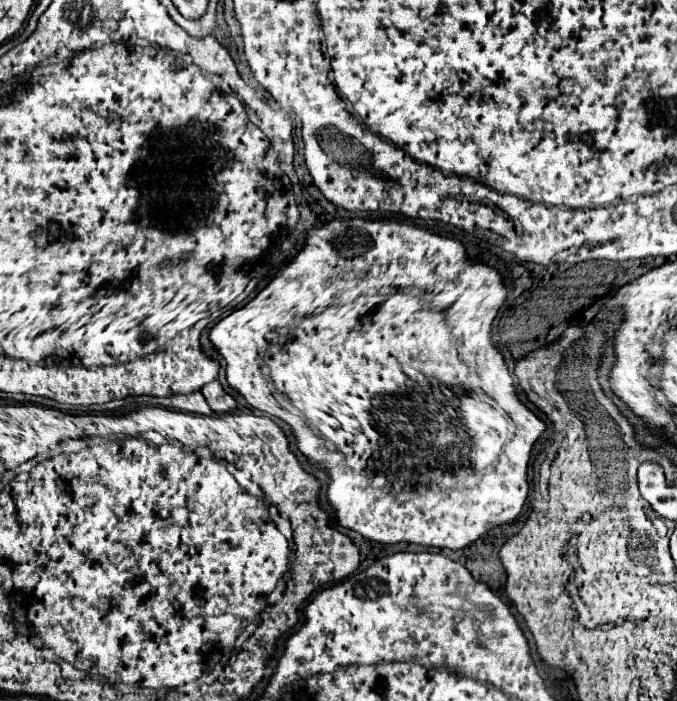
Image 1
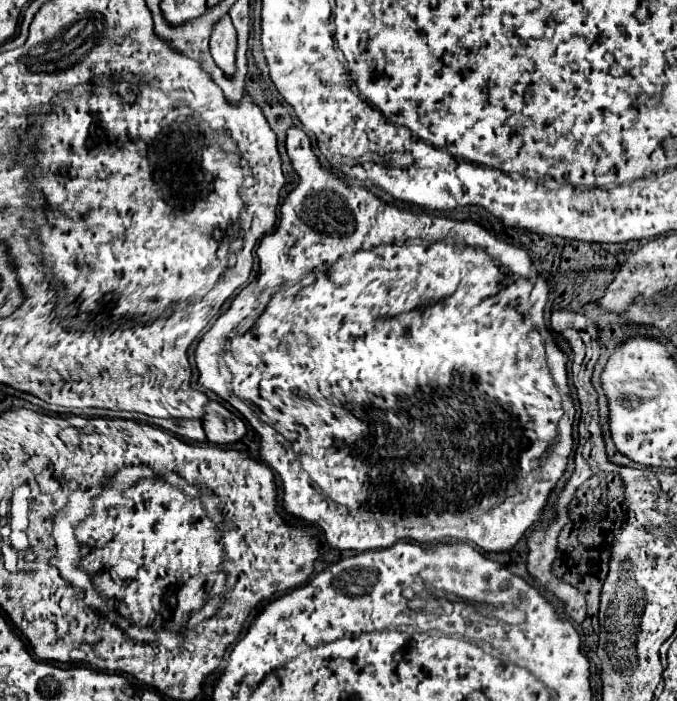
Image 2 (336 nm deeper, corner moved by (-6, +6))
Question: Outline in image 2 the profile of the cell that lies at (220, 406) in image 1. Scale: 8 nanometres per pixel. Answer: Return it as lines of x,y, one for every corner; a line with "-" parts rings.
209,401
209,405
207,405
203,429
207,433
207,441
215,443
215,445
235,443
247,433
245,423
233,411
225,409
217,401

